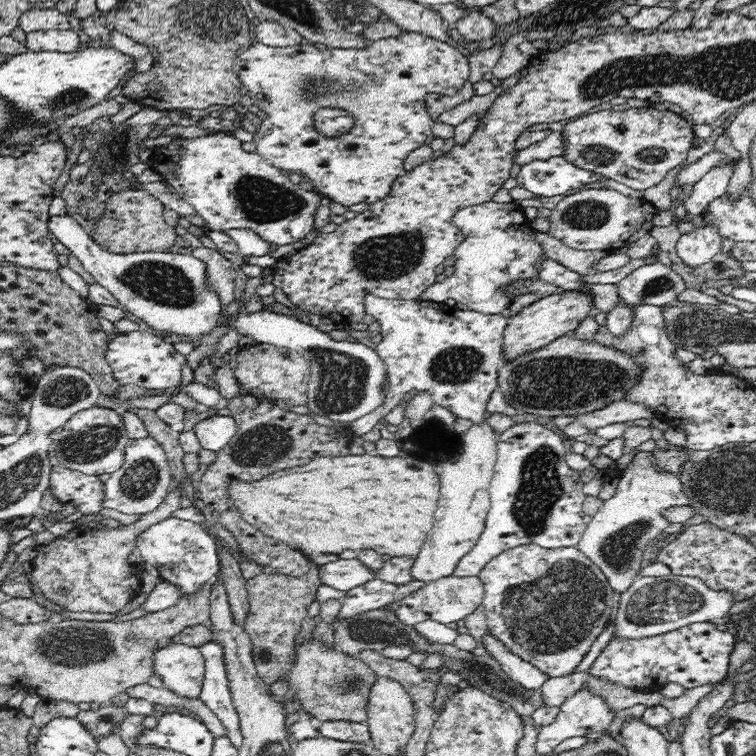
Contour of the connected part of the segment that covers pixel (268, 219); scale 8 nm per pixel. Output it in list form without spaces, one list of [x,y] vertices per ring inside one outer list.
[[[233,131],[214,132],[197,138],[177,138],[165,147],[154,149],[149,161],[151,167],[159,172],[168,185],[173,186],[180,199],[193,206],[205,220],[208,238],[218,251],[227,255],[237,253],[237,244],[228,236],[228,230],[247,228],[262,237],[262,240],[278,246],[302,240],[313,229],[314,214],[320,206],[321,198],[312,188],[303,189],[293,184],[288,176],[282,175],[279,168],[272,166],[258,153],[248,153],[242,149],[242,142],[232,137]]]

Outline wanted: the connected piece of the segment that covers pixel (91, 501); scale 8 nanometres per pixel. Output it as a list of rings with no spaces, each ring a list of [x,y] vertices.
[[[54,466],[49,476],[49,488],[58,502],[74,504],[80,514],[99,515],[98,512],[103,509],[105,484],[98,475]]]

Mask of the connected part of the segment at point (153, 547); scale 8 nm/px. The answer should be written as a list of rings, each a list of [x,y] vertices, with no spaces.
[[[169,517],[150,526],[136,538],[136,554],[144,564],[158,570],[161,580],[179,586],[181,596],[198,592],[210,578],[219,574],[220,561],[213,539],[198,524]]]

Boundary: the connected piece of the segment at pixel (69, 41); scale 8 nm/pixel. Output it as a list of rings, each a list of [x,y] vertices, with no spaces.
[[[43,30],[26,33],[26,47],[31,52],[75,52],[81,44],[78,33],[70,30]]]

